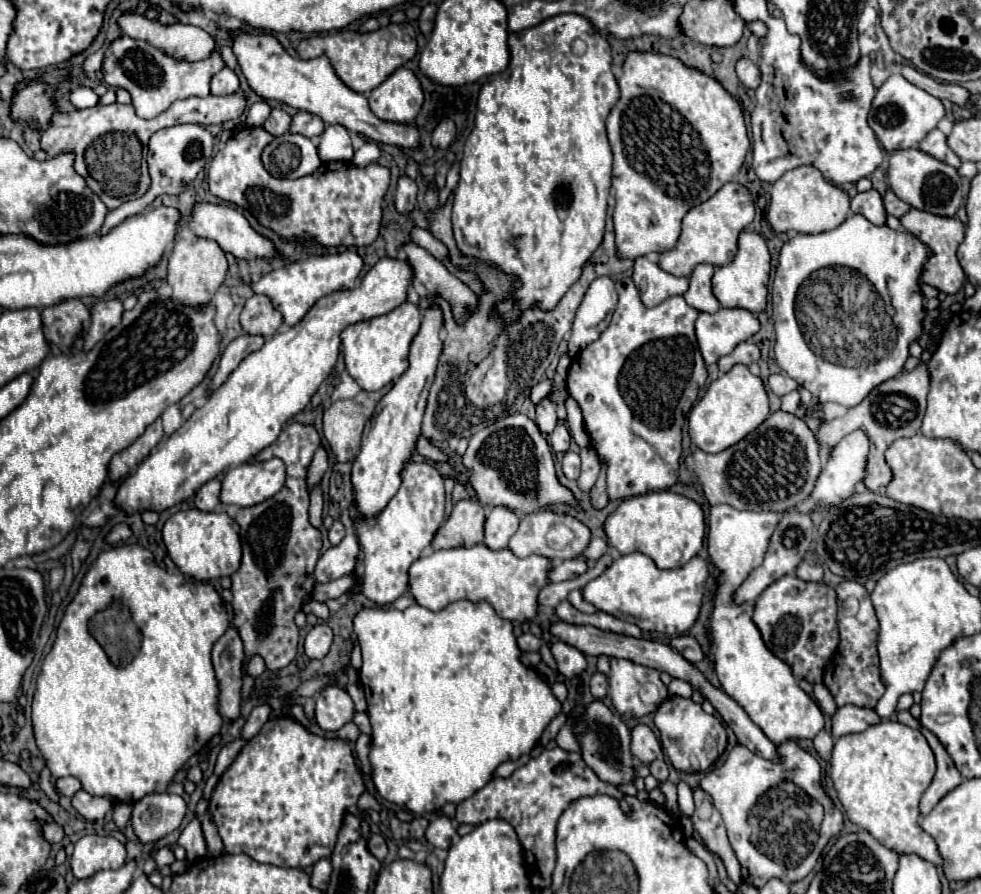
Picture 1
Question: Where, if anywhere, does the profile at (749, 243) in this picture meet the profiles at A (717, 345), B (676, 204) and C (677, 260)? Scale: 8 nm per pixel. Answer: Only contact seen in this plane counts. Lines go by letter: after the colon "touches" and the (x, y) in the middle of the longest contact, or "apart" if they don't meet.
A: touches (740, 308)
B: apart
C: touches (736, 249)

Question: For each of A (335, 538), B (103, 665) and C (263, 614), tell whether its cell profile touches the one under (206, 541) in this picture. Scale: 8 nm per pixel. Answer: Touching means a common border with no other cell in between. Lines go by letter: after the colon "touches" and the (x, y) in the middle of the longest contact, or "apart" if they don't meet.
A: apart
B: touches (191, 578)
C: touches (241, 547)

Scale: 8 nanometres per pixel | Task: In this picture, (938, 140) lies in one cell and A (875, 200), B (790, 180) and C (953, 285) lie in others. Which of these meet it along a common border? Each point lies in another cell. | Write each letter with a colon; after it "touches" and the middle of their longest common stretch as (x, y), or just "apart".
A: apart
B: apart
C: apart

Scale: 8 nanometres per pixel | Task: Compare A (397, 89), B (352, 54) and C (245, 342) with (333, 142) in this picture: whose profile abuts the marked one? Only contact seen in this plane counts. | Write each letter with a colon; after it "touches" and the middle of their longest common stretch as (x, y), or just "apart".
A: apart
B: apart
C: apart

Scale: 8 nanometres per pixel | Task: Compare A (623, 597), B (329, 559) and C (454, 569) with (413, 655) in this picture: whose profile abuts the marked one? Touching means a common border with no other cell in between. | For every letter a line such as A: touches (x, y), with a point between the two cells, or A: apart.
A: apart
B: apart
C: touches (468, 600)

